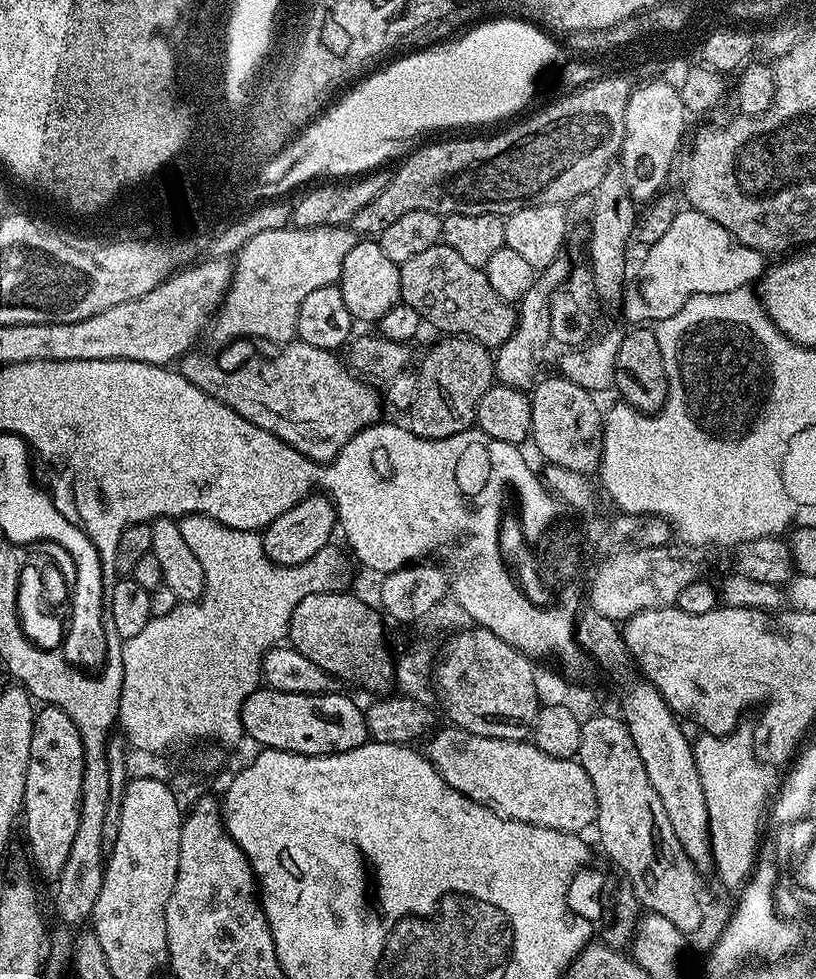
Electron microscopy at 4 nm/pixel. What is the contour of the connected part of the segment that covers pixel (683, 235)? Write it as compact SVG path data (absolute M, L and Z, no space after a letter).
M681 210L674 218L670 230L662 234L658 242L647 245L644 265L640 268L640 300L627 299L624 303L624 314L628 324L640 326L645 322L659 322L670 318L670 314L678 314L682 306L698 294L726 294L730 290L738 290L752 286L763 277L766 271L765 253L739 244L714 218L706 218L706 214L695 210Z

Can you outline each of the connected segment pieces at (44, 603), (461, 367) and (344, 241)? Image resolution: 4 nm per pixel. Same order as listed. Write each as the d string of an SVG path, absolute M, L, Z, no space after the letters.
M57 544L45 545L44 553L34 557L20 569L19 586L16 591L16 611L19 614L23 632L35 645L44 651L55 651L63 643L66 624L57 614L58 606L67 601L69 585L64 582L64 572L58 562L71 565L71 556L66 549Z
M448 334L429 350L420 368L418 367L418 379L418 398L415 406L410 409L412 433L431 440L450 438L450 434L465 432L467 428L475 425L478 402L482 402L482 394L486 394L486 390L490 390L494 383L494 356L483 344L469 336Z
M289 226L254 234L242 245L234 260L232 285L214 317L214 329L220 340L235 336L257 336L283 346L296 336L298 310L313 290L339 281L342 262L357 242L351 227L298 228Z

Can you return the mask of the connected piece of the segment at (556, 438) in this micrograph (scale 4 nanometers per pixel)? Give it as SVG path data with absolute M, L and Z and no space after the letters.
M563 374L546 376L530 392L531 443L536 443L537 450L548 459L549 465L585 474L595 473L604 459L605 413L596 405L597 397Z

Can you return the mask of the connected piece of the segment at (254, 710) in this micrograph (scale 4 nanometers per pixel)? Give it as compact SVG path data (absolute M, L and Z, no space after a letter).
M260 686L246 698L241 720L246 734L256 739L261 747L278 749L280 752L298 753L303 756L332 756L356 749L369 741L368 727L365 722L365 711L356 707L347 693L306 694L286 693L267 686Z

